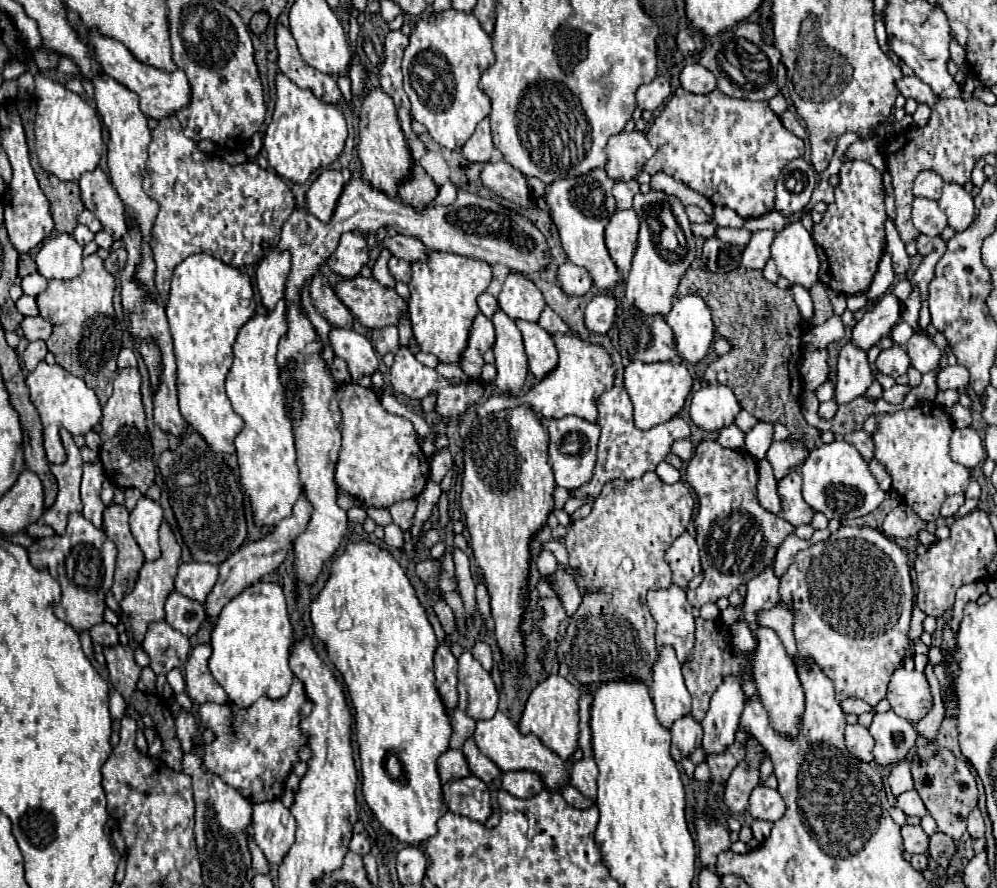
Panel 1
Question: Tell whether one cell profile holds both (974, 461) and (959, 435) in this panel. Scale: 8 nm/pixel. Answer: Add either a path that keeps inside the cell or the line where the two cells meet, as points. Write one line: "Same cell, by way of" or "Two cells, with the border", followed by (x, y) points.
Same cell, by way of (959, 450)

